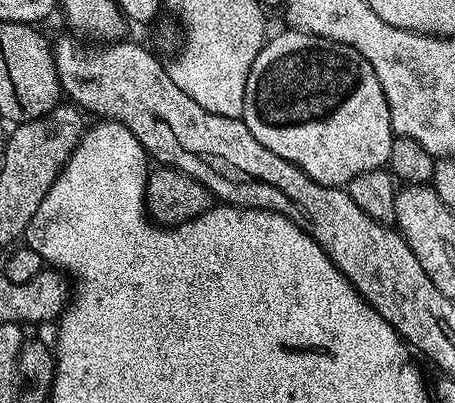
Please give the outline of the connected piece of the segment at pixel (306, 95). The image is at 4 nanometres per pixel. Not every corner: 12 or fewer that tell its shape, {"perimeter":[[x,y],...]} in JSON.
{"perimeter":[[284,31],[245,126],[324,185],[388,166],[391,111],[351,47]]}

